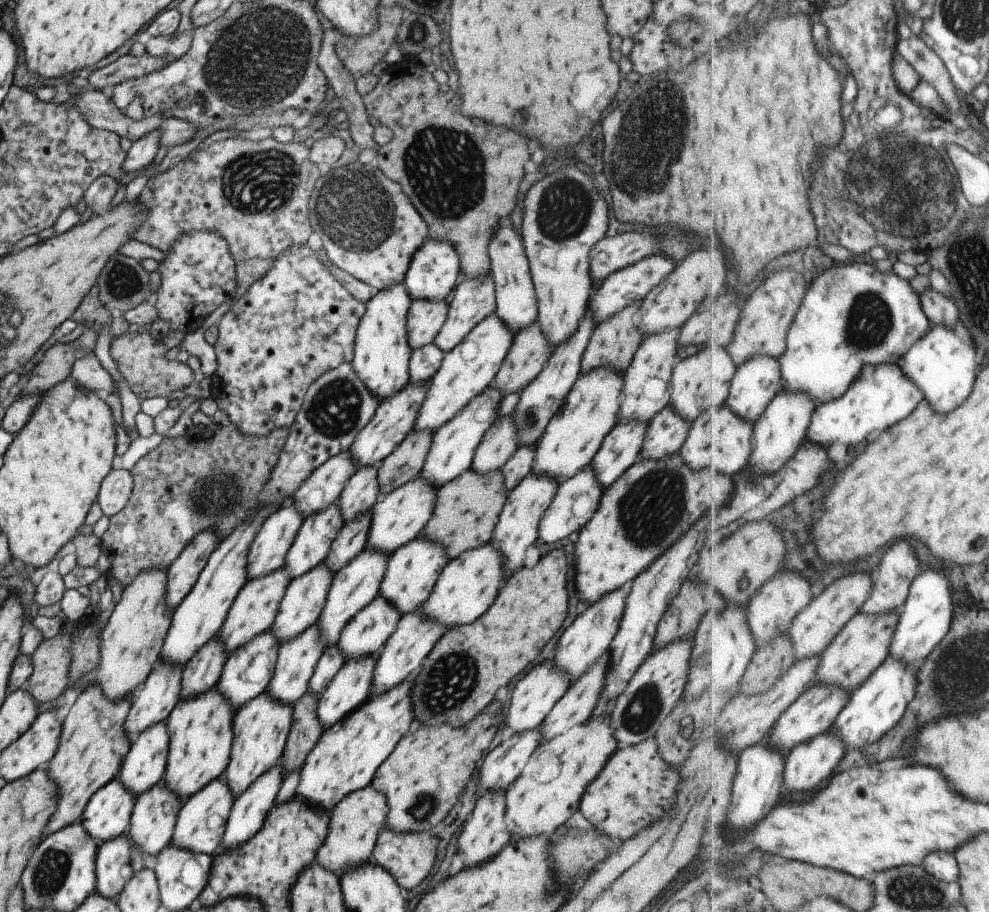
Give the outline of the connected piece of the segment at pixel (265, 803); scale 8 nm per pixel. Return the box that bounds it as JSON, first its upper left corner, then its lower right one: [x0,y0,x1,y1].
[217,757,284,853]

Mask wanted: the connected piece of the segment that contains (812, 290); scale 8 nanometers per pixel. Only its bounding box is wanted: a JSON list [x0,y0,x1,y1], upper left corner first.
[779,260,933,404]

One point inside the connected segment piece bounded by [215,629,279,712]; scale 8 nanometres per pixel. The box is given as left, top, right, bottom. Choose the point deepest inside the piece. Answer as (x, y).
(248, 669)

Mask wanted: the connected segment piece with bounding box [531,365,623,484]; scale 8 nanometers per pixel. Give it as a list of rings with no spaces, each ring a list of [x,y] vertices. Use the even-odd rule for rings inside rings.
[[[609,365],[580,374],[564,396],[559,410],[547,421],[534,448],[534,475],[553,477],[556,483],[568,479],[590,464],[602,438],[615,426],[622,389],[622,374]]]

